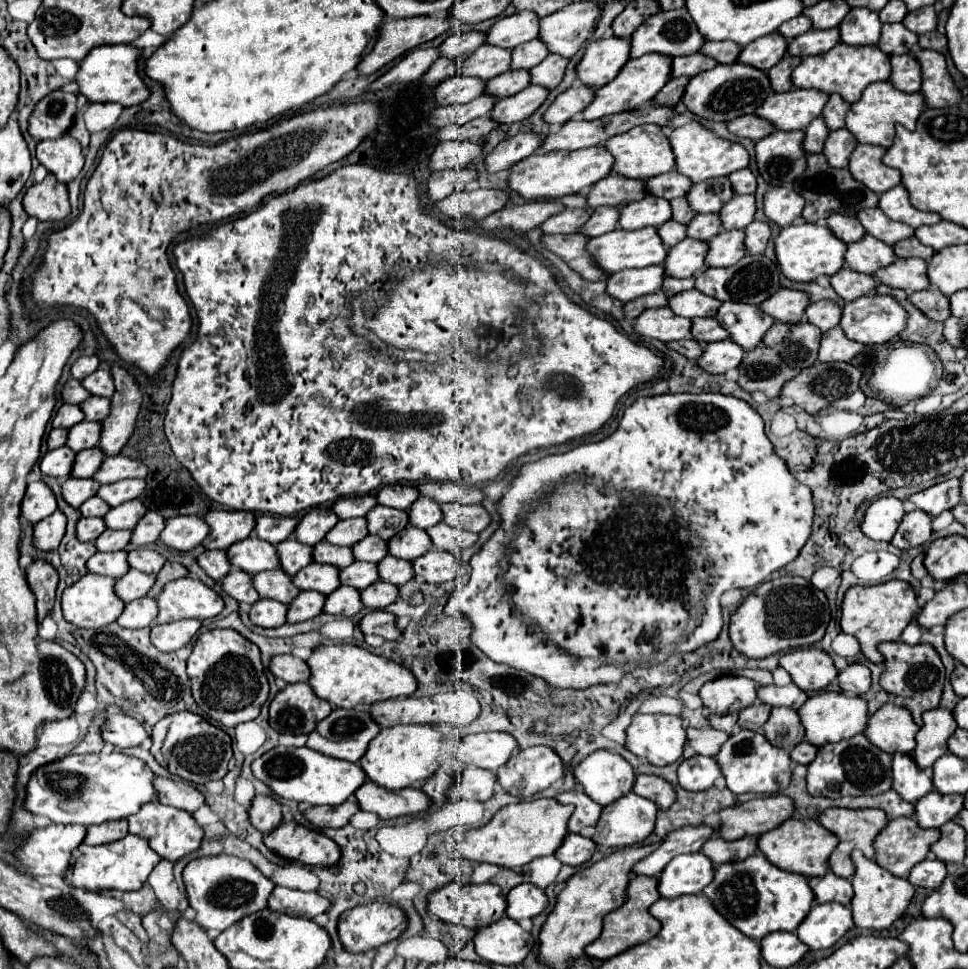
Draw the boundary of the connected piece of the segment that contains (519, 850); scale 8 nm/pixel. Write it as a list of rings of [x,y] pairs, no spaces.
[[[549,798],[509,804],[501,808],[485,826],[467,830],[457,842],[457,856],[473,862],[495,864],[509,870],[521,868],[539,856],[553,854],[561,846],[571,814],[573,806],[563,806]]]

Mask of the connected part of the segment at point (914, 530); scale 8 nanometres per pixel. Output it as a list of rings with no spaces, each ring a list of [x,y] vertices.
[[[913,510],[905,514],[891,544],[901,550],[909,550],[925,544],[931,538],[931,520],[933,518],[921,510]]]

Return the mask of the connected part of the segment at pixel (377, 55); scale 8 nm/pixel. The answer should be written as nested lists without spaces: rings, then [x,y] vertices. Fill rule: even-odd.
[[[449,16],[429,18],[403,18],[403,20],[385,20],[377,32],[375,48],[359,62],[359,76],[369,76],[381,70],[385,64],[403,56],[405,52],[441,36],[451,26]]]

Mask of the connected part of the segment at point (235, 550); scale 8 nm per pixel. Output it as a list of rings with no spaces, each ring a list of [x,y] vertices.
[[[249,536],[249,538],[229,546],[227,558],[235,568],[245,570],[249,574],[279,568],[277,548],[269,542],[261,542],[257,536]]]

